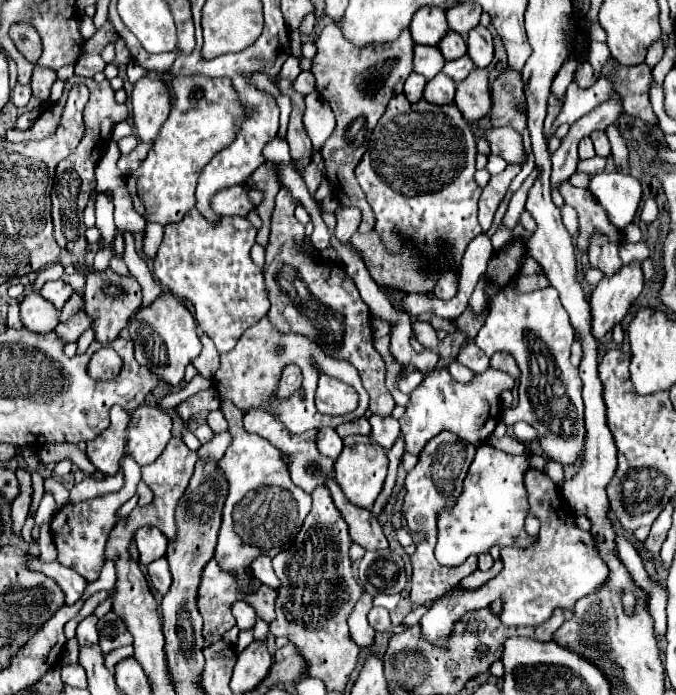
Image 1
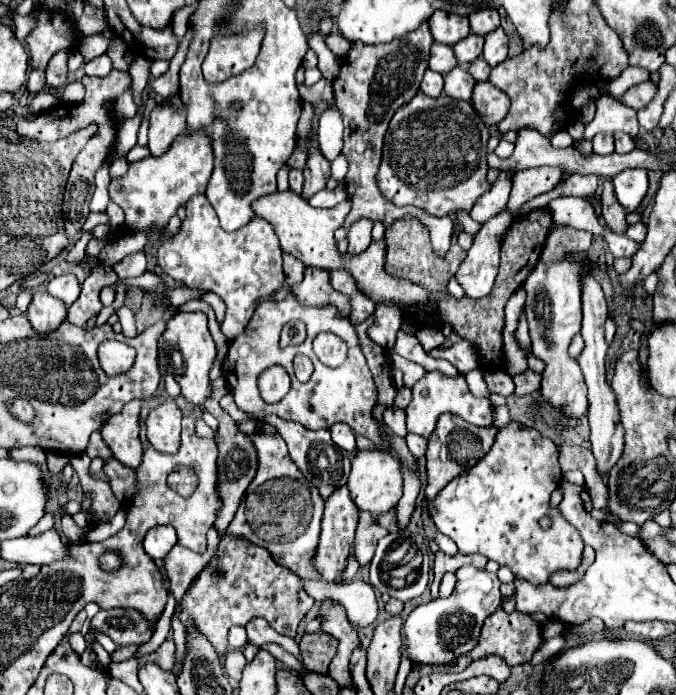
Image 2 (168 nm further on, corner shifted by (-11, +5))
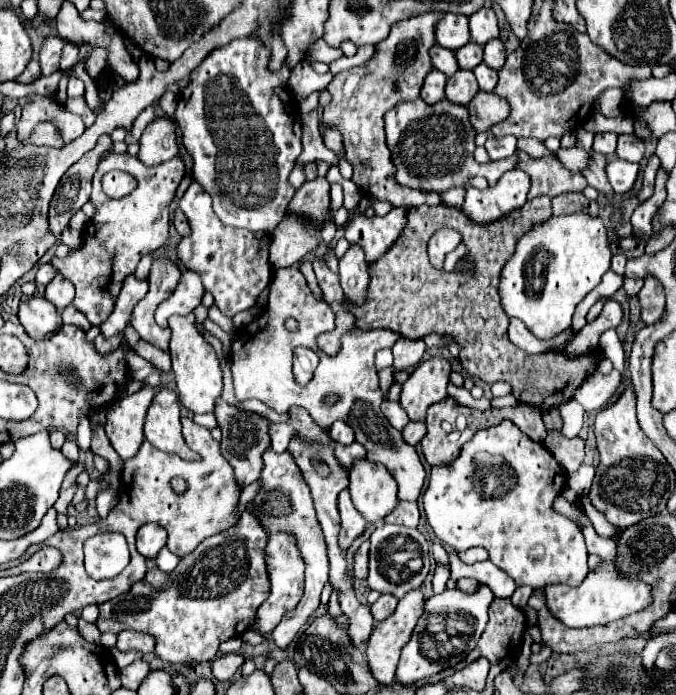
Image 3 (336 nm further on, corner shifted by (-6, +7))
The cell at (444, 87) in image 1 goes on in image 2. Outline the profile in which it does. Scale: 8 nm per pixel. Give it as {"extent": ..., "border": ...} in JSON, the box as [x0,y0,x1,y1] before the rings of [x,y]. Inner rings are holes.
{"extent":[444,66,474,100],"border":[[[456,66],[452,72],[444,76],[444,92],[454,100],[470,100],[474,84],[474,78],[462,66]]]}

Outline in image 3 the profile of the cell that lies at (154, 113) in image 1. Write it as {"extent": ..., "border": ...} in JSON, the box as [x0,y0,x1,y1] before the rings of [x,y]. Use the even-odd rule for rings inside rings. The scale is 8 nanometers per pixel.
{"extent":[137,118,179,166],"border":[[[157,118],[145,128],[139,146],[137,158],[147,166],[171,160],[179,152],[175,142],[175,124],[169,118]]]}

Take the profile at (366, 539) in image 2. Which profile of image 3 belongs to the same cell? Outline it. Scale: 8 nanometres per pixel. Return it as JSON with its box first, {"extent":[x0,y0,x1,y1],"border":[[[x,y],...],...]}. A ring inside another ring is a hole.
{"extent":[353,542,369,580],"border":[[[363,542],[353,556],[353,576],[357,580],[367,578],[367,552],[369,552],[369,542]]]}

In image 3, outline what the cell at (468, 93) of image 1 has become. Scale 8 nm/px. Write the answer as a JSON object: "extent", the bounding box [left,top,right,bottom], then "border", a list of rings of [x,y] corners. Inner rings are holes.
{"extent":[467,92,509,132],"border":[[[479,92],[467,106],[471,124],[477,132],[487,132],[493,124],[503,122],[509,116],[509,104],[495,92]]]}

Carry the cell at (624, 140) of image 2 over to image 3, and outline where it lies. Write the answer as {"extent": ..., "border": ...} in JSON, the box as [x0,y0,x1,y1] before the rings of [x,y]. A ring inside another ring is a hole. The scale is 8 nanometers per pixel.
{"extent":[617,134,645,162],"border":[[[633,134],[619,136],[619,142],[617,142],[617,156],[619,158],[623,158],[627,162],[641,162],[643,152],[645,152],[643,140],[639,140]]]}

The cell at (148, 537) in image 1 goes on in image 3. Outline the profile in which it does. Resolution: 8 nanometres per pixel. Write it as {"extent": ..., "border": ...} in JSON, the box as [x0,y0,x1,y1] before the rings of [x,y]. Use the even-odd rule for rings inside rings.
{"extent":[137,524,167,558],"border":[[[145,524],[137,532],[137,550],[145,558],[155,558],[167,542],[167,532],[159,524]]]}

